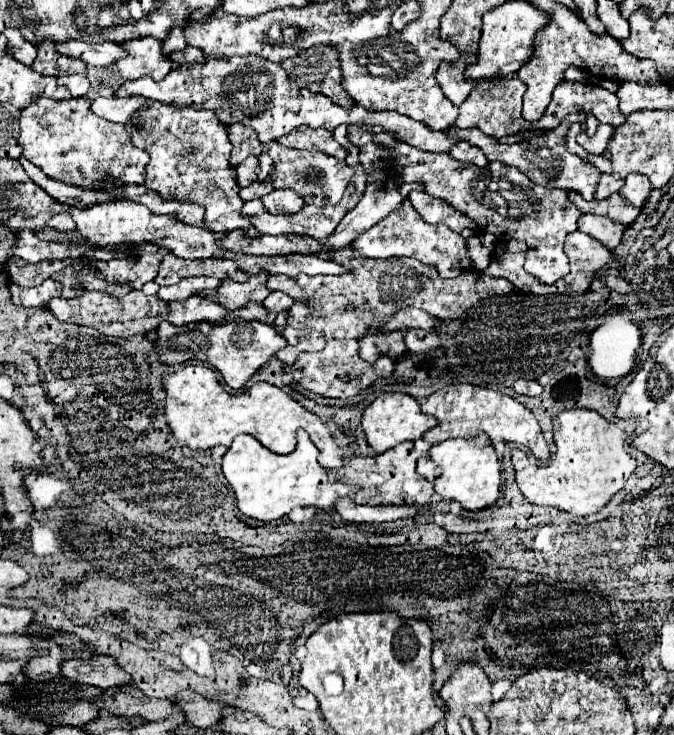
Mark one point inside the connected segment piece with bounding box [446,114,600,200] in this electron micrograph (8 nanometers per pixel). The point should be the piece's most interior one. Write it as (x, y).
(545, 160)

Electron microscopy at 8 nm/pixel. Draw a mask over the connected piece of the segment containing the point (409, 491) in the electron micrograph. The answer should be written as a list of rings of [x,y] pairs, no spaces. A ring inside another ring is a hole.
[[[402,442],[390,452],[378,454],[374,458],[356,456],[348,462],[348,466],[334,470],[338,478],[342,478],[350,486],[358,486],[364,492],[354,496],[356,504],[380,506],[380,504],[408,504],[408,506],[424,506],[430,502],[434,494],[434,486],[416,474],[416,460],[422,456],[420,450],[414,448],[414,442]]]

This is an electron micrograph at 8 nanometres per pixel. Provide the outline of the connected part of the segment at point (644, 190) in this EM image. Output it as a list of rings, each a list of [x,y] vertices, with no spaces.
[[[628,174],[626,176],[626,184],[620,190],[620,196],[626,198],[636,208],[642,208],[646,198],[648,198],[648,194],[650,194],[650,190],[652,190],[652,184],[650,184],[650,180],[646,180],[646,176],[642,176],[642,174]]]

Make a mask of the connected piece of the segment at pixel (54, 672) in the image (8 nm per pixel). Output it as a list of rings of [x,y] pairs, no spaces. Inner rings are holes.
[[[40,638],[34,644],[34,648],[38,648],[38,650],[46,648],[48,654],[46,656],[34,656],[34,658],[26,660],[26,668],[24,668],[26,678],[36,680],[36,682],[50,682],[50,680],[58,678],[60,676],[60,664],[62,664],[60,646],[56,646],[52,640]]]

